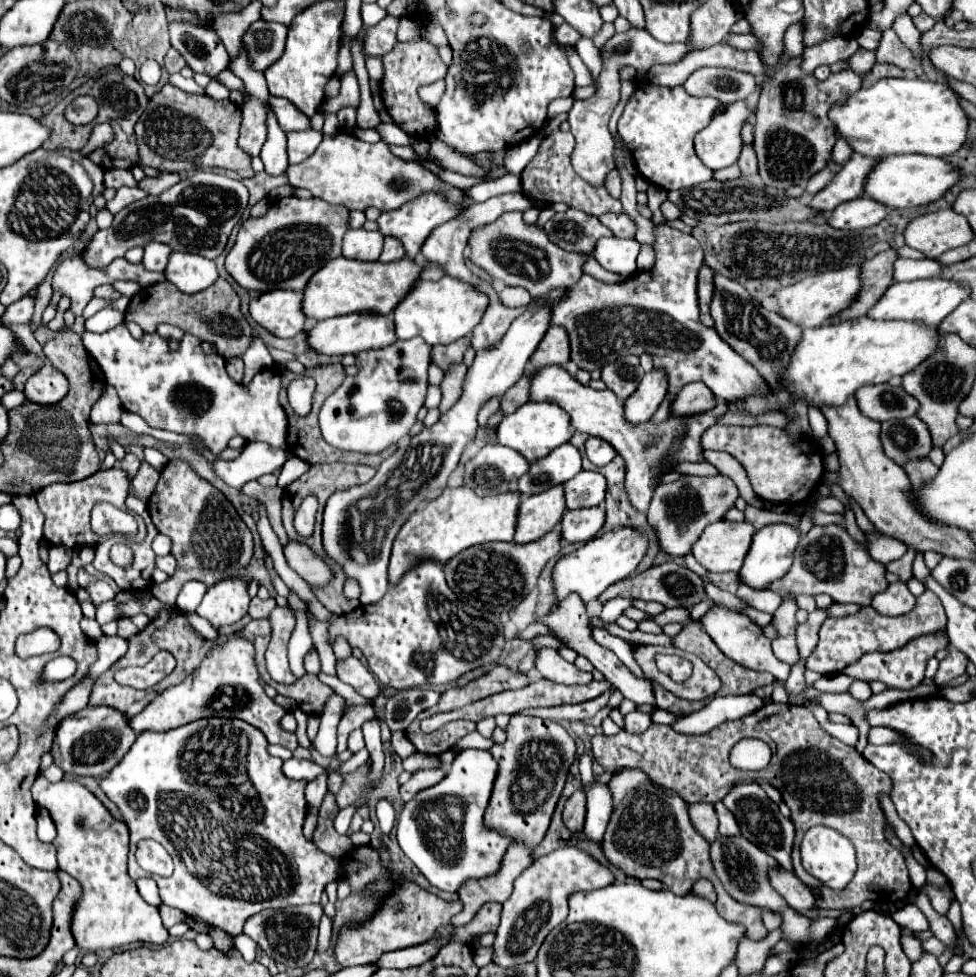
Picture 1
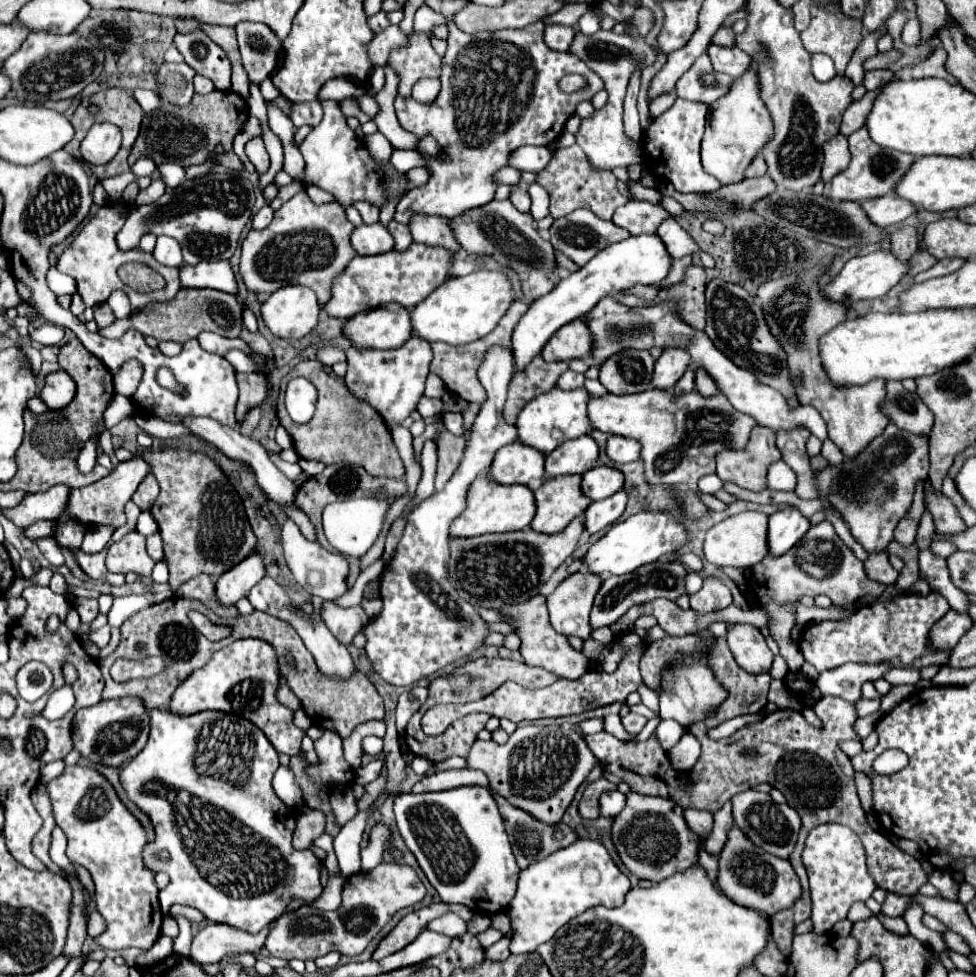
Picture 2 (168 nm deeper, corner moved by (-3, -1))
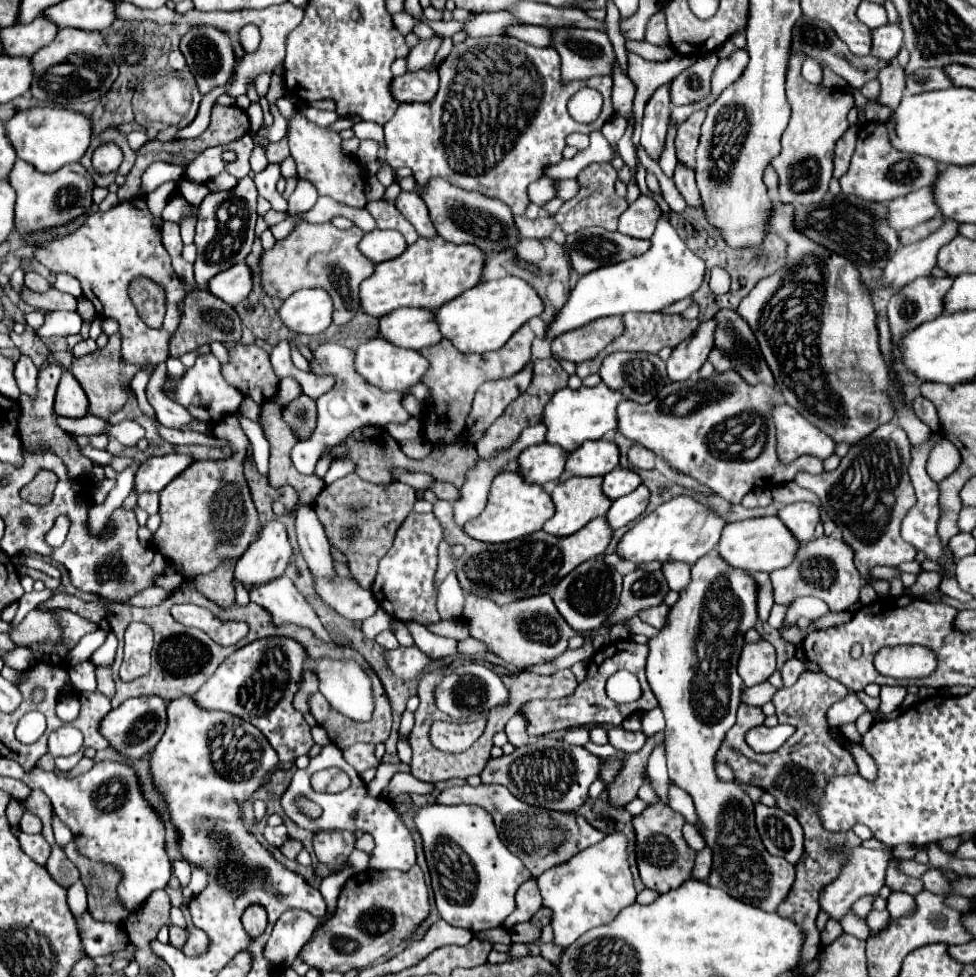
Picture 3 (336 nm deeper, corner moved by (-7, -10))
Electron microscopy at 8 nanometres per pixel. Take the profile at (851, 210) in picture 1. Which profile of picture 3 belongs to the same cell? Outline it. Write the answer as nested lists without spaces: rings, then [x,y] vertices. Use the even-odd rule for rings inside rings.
[[[922,187],[914,193],[908,193],[906,197],[898,197],[890,201],[890,225],[896,231],[902,231],[906,227],[920,225],[928,219],[938,215],[938,205],[934,203],[934,195],[930,187]]]

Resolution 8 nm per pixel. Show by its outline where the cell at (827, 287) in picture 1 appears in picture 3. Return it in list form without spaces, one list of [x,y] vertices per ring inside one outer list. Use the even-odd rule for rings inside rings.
[[[948,219],[936,233],[932,233],[924,241],[918,241],[914,245],[910,243],[898,249],[884,269],[884,283],[902,287],[914,281],[916,277],[930,275],[930,271],[936,265],[936,255],[940,247],[944,247],[950,239],[958,235],[958,225],[960,223]]]

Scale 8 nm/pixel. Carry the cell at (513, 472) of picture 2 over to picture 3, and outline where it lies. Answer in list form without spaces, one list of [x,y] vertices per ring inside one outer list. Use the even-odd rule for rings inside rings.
[[[540,443],[520,453],[520,475],[538,485],[546,485],[548,481],[558,481],[564,473],[564,465],[570,453],[566,453],[558,445]]]

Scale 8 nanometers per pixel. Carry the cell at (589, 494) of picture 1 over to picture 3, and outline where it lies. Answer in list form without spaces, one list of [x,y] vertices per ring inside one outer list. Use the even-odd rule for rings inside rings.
[[[618,467],[618,469],[610,471],[608,475],[604,475],[602,489],[604,489],[604,493],[612,501],[616,501],[618,497],[628,495],[630,491],[634,491],[640,483],[642,483],[642,479],[640,479],[640,475],[634,469],[622,469],[622,467]]]

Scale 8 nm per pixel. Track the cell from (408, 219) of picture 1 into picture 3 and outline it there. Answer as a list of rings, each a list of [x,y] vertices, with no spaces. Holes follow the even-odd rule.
[[[506,35],[466,39],[464,43],[454,45],[450,57],[440,65],[440,89],[436,93],[436,99],[424,103],[424,109],[422,109],[422,103],[400,103],[398,113],[384,125],[386,163],[392,169],[410,167],[414,173],[417,193],[420,197],[430,177],[444,177],[466,191],[478,191],[488,197],[504,201],[512,209],[514,215],[524,215],[530,203],[526,193],[528,185],[538,181],[544,175],[544,169],[548,165],[562,161],[566,135],[574,131],[580,131],[586,135],[590,135],[592,131],[600,131],[602,125],[614,115],[610,91],[612,91],[610,75],[590,77],[586,81],[574,81],[568,87],[562,87],[560,85],[560,55],[552,47],[540,49],[540,47],[526,45],[522,41],[516,41],[516,45],[512,45],[512,39]],[[484,61],[496,61],[492,65],[486,65],[486,83],[484,83]],[[582,87],[592,87],[600,91],[604,97],[602,113],[590,125],[576,123],[568,115],[568,109],[566,109],[570,97]]]

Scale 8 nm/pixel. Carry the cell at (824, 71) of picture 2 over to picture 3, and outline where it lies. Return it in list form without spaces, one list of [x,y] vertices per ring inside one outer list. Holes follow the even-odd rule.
[[[804,61],[802,77],[810,83],[820,83],[822,81],[822,67],[816,65],[816,61]]]

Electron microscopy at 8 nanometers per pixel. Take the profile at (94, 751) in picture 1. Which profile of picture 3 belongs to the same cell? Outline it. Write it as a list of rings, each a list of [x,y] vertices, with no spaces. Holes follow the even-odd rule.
[[[146,695],[146,697],[136,697],[124,701],[118,709],[112,709],[104,719],[102,719],[102,735],[110,741],[110,745],[124,753],[130,759],[138,759],[152,751],[160,737],[164,735],[166,729],[166,703],[156,697],[156,695]]]

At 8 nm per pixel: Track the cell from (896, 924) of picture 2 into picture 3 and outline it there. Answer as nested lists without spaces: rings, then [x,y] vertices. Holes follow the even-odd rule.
[[[872,909],[866,917],[866,923],[870,925],[872,931],[878,931],[878,929],[884,929],[886,927],[886,921],[890,921],[890,915],[886,911],[876,911]]]

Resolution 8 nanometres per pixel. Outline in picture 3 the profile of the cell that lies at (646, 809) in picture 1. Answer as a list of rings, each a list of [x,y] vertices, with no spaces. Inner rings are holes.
[[[656,803],[648,807],[644,813],[634,817],[634,829],[636,829],[636,855],[638,855],[638,869],[642,883],[648,889],[654,889],[658,893],[668,893],[682,885],[690,877],[690,869],[694,865],[696,853],[686,849],[686,841],[682,841],[682,825],[684,817],[676,811],[672,811],[668,805]]]

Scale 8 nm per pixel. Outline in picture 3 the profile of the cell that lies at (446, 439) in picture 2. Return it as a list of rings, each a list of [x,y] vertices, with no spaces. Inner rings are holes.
[[[436,501],[434,515],[444,529],[444,539],[450,545],[464,545],[466,553],[456,561],[456,575],[462,589],[470,589],[480,597],[490,597],[498,605],[516,601],[518,597],[532,597],[538,593],[550,593],[554,585],[566,577],[572,569],[576,569],[582,561],[594,559],[602,555],[612,539],[612,527],[606,517],[596,517],[586,527],[568,537],[556,537],[546,531],[536,531],[524,539],[508,541],[508,543],[484,543],[468,537],[462,527],[454,523],[452,503]]]

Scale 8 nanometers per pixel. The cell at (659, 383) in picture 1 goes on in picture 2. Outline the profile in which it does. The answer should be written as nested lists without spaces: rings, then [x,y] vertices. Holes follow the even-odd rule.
[[[668,348],[666,352],[662,352],[662,356],[656,360],[652,374],[654,388],[658,390],[674,388],[674,384],[686,372],[688,364],[690,364],[690,356],[686,356],[686,352],[680,352],[678,348]]]

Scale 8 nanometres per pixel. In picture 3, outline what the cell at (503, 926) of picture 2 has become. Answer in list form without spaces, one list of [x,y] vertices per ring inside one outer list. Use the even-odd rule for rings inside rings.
[[[518,923],[510,931],[510,935],[514,943],[534,943],[540,939],[540,927],[536,927],[534,923]]]

